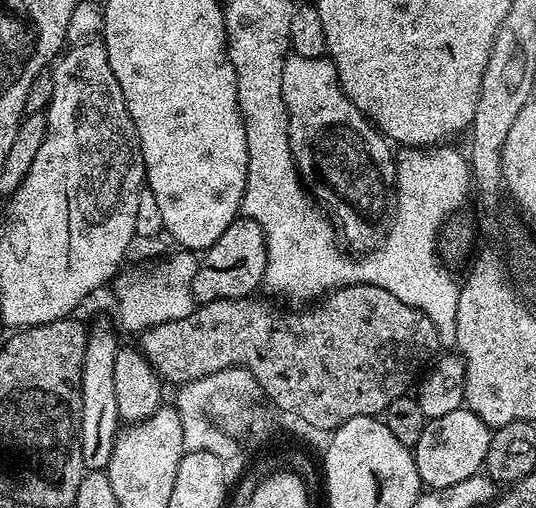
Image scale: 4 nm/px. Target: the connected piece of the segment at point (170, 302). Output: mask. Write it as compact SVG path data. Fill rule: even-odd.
M177 250L177 253L165 260L131 270L124 269L117 274L111 293L120 324L127 331L140 334L157 324L191 315L197 305L192 288L193 278L199 271L199 263L200 259L192 251Z

